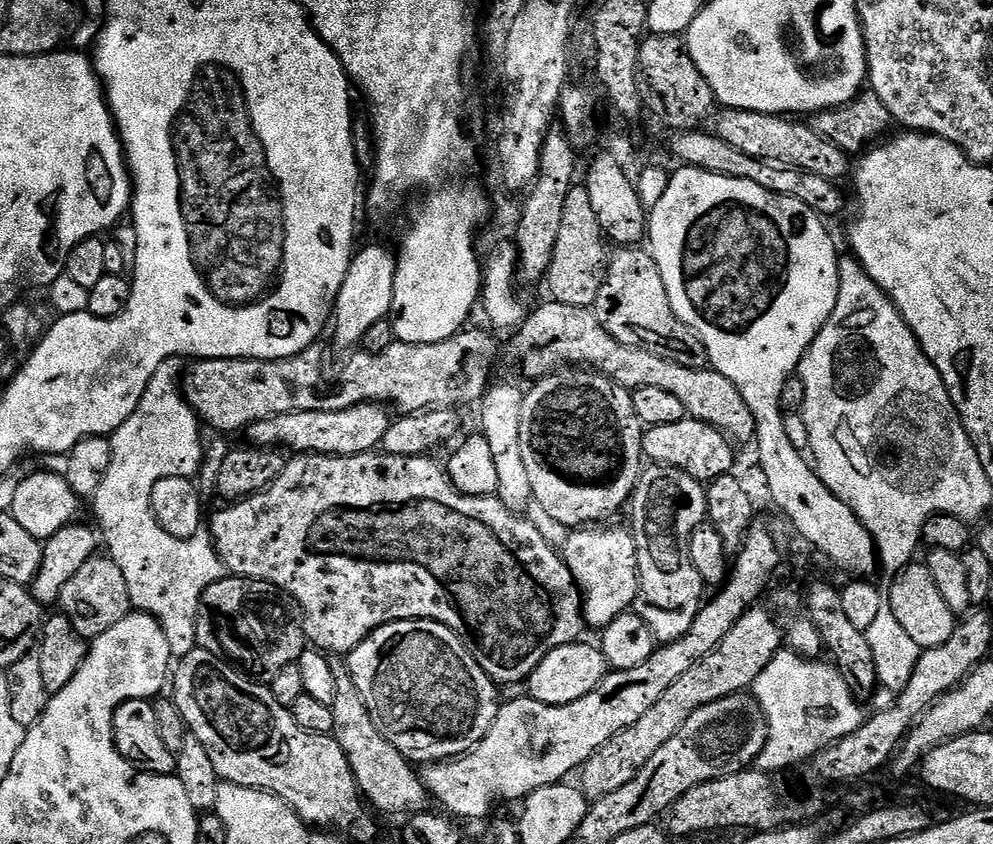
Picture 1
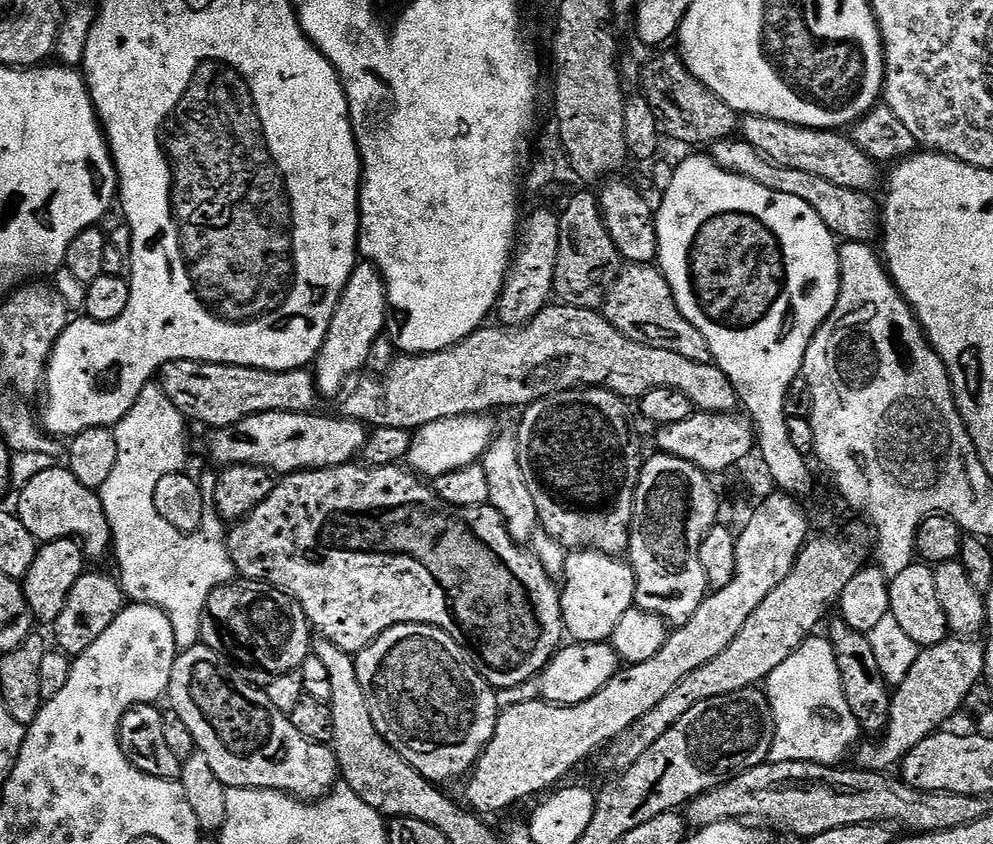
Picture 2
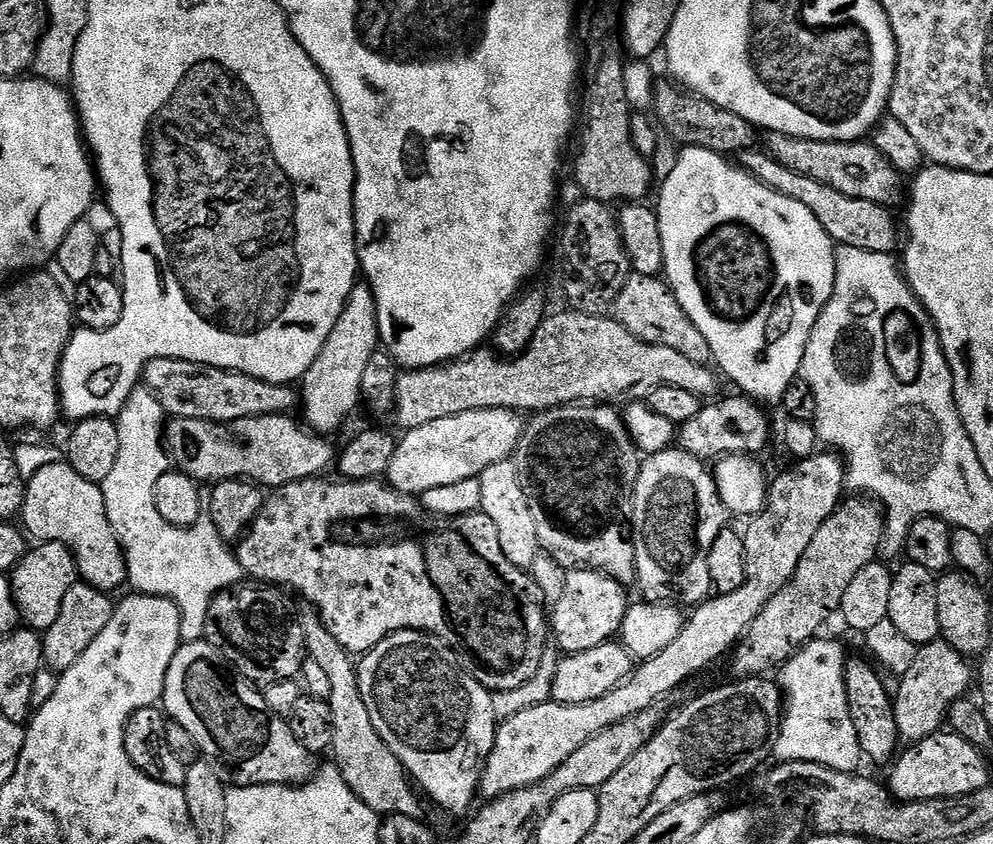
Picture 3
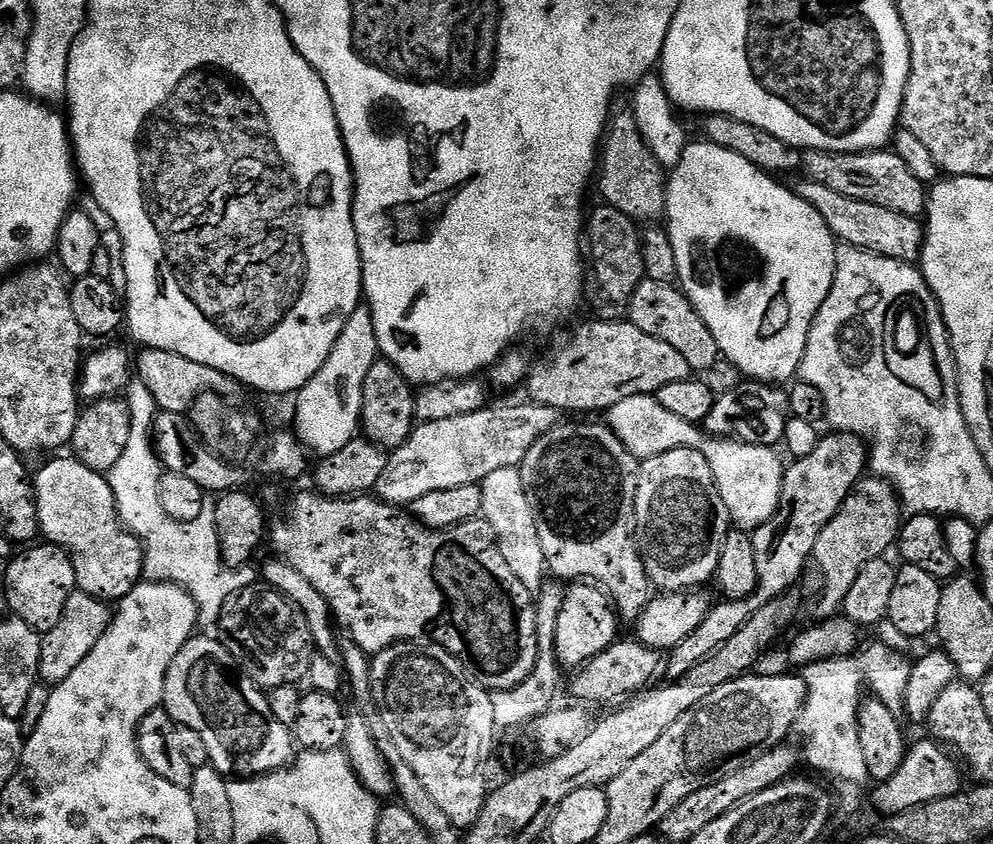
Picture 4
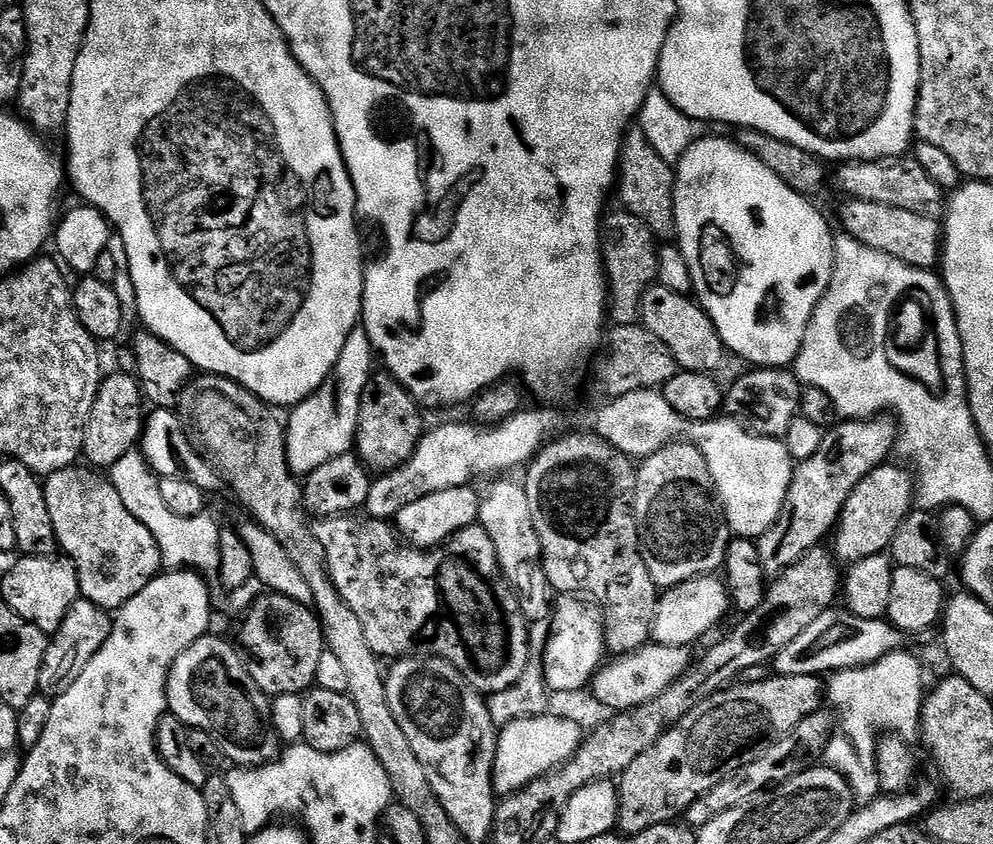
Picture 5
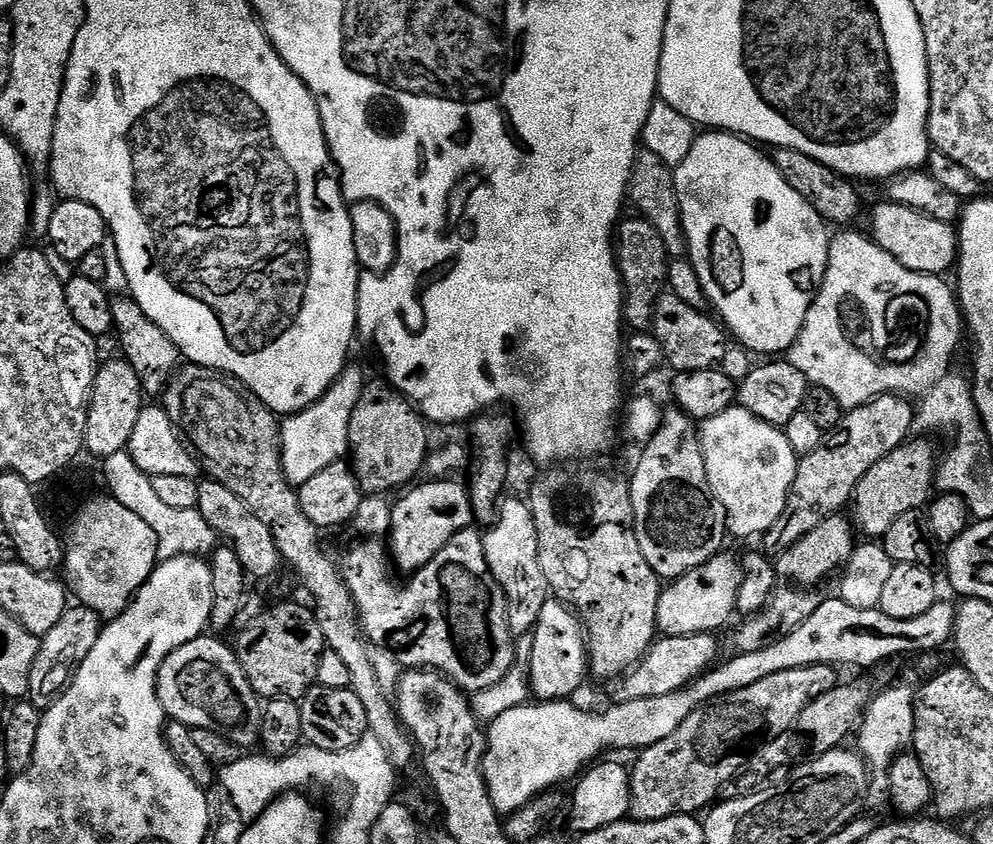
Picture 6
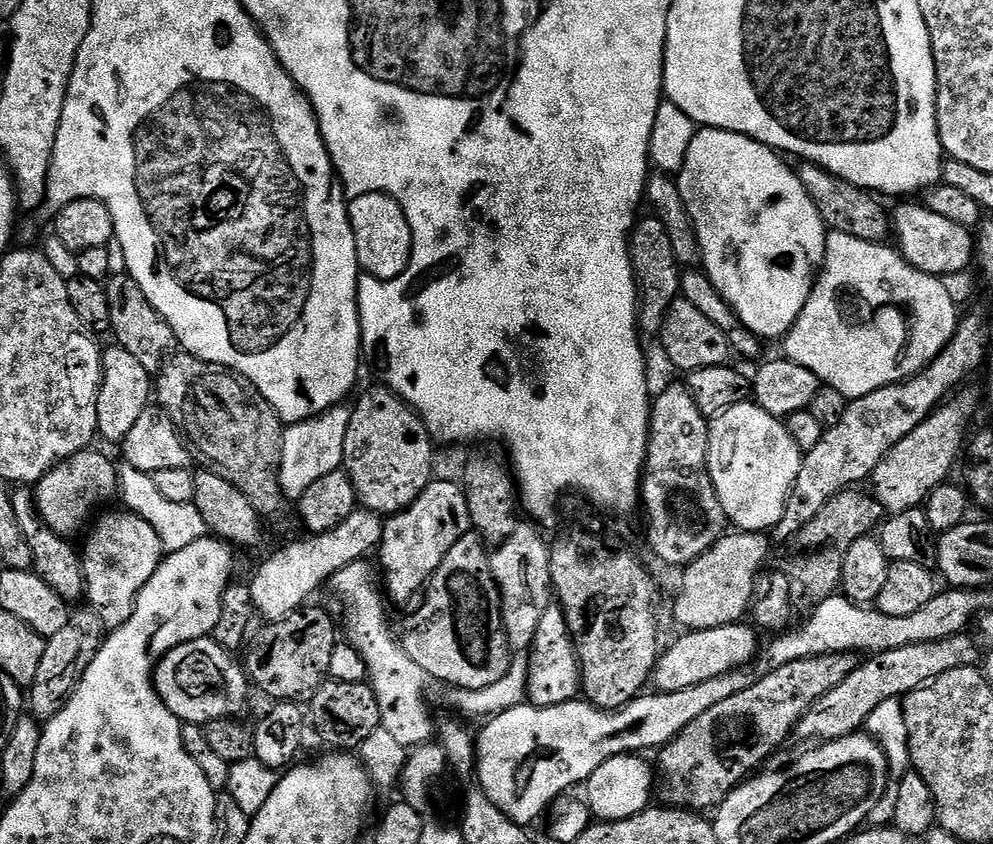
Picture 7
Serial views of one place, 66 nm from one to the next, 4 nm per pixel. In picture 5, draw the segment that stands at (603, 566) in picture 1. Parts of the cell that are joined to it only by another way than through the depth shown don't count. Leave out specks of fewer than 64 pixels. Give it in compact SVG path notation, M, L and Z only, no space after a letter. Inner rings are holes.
M560 594L555 597L550 608L550 630L549 641L546 642L544 672L545 682L549 693L556 692L580 692L589 687L593 676L605 663L606 649L604 646L604 613L595 603L581 598L576 594Z

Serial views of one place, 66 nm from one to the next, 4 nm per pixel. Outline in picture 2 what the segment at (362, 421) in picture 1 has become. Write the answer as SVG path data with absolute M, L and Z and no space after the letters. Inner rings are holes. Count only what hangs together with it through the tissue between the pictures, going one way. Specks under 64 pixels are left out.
M267 412L242 418L242 422L211 429L208 456L216 466L249 464L276 474L309 472L311 468L337 468L361 455L366 428L355 418L316 416L312 412Z

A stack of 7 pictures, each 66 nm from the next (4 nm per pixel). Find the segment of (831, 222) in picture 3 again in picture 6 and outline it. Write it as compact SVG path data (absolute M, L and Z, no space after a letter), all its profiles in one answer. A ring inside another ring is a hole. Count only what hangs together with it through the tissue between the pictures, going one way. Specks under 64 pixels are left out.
M891 202L883 203L872 212L870 239L874 243L882 250L886 250L886 254L902 262L906 270L923 276L943 277L955 269L960 255L960 237L953 225L938 222L938 218L930 218L918 210L910 210L910 206Z

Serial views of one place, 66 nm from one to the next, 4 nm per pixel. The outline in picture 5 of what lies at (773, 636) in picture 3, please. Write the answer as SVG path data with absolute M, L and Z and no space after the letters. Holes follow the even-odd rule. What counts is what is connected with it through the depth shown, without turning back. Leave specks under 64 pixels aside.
M892 463L879 464L862 478L862 482L858 482L858 486L854 486L850 498L846 498L834 529L834 555L841 565L851 566L862 558L887 553L892 547L894 534L898 534L898 526L902 526L909 512L913 511L916 499L913 473L899 463Z

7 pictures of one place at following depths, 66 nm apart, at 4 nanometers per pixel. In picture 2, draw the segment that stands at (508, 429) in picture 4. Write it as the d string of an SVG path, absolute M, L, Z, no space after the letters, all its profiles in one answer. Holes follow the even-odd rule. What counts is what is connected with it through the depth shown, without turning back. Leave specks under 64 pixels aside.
M460 416L454 419L440 419L438 422L428 423L413 433L411 446L406 457L414 471L435 480L440 476L465 468L477 463L487 452L496 436L493 424L489 417Z

